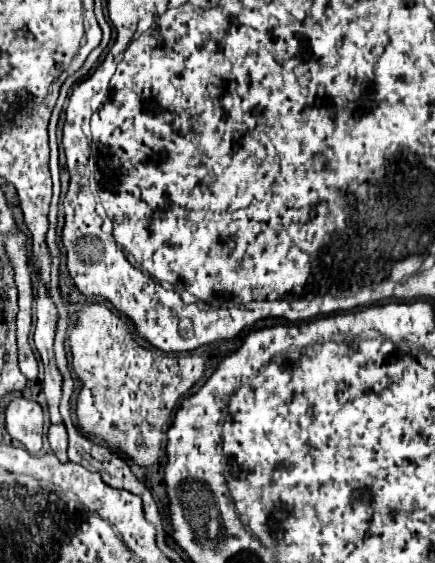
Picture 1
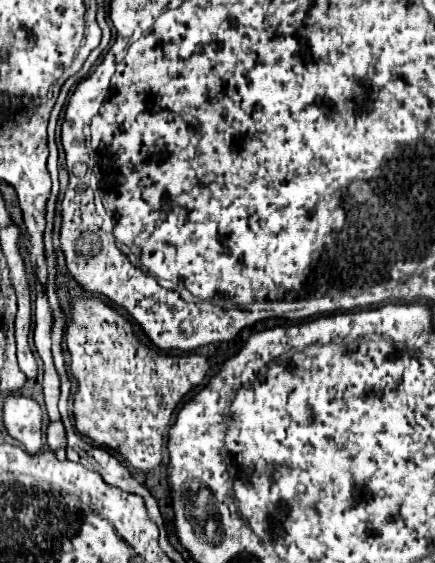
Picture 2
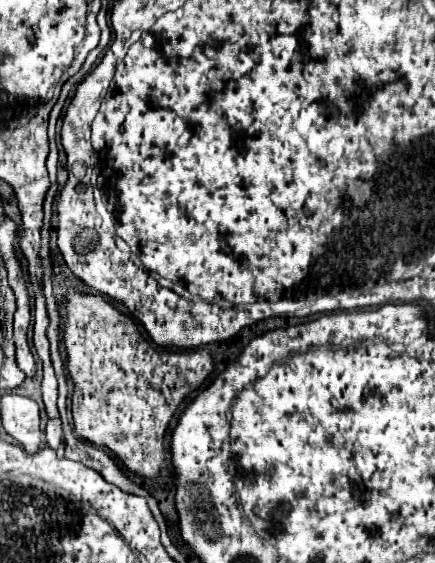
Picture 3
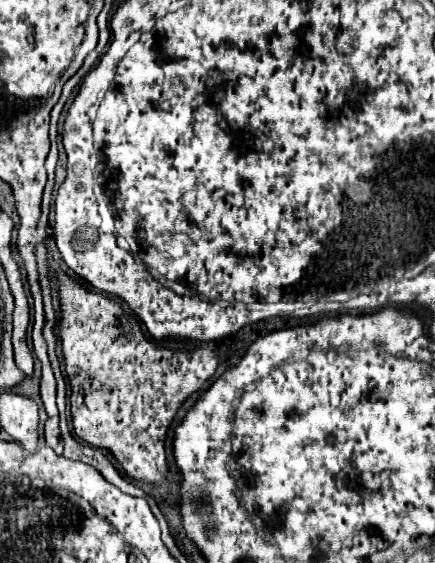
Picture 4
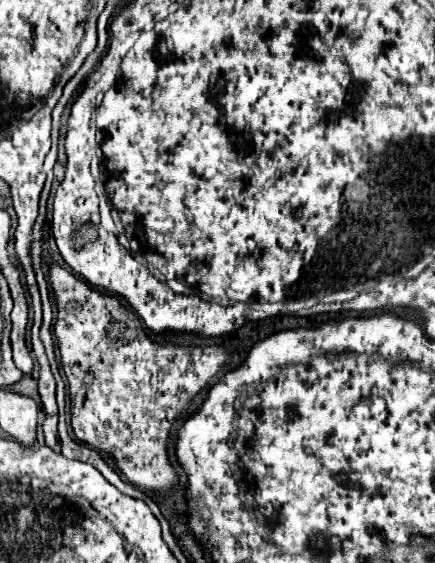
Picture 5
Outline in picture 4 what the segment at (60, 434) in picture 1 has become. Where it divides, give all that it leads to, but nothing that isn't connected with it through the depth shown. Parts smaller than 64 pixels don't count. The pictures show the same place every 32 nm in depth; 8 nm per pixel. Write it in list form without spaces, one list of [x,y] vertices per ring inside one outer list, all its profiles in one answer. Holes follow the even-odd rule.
[[[48,418],[44,424],[44,438],[46,444],[60,456],[62,454],[62,440],[60,440],[60,428],[58,428],[58,418]]]

